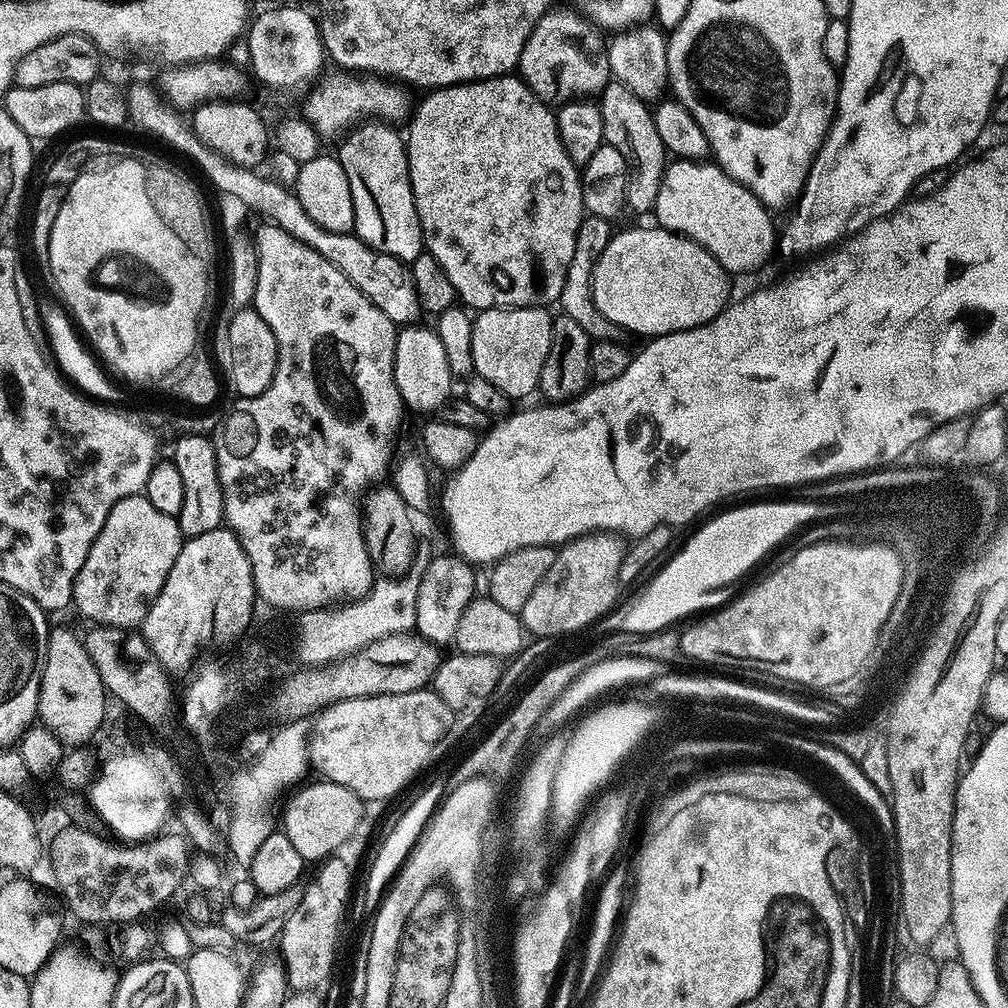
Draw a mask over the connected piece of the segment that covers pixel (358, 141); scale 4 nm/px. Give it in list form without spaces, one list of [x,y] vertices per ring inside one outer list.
[[[376,118],[357,123],[341,142],[338,159],[350,182],[350,198],[354,198],[355,235],[376,252],[411,262],[425,251],[424,235],[408,177],[406,140],[392,128],[391,123]]]

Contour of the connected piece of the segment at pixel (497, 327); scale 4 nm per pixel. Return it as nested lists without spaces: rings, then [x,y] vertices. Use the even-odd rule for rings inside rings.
[[[547,307],[543,308],[486,308],[475,313],[472,322],[472,353],[474,354],[474,362],[472,363],[475,375],[486,378],[486,382],[494,382],[494,386],[498,386],[498,390],[502,390],[502,394],[506,394],[509,401],[516,402],[523,396],[528,396],[531,392],[535,393],[540,386],[540,375],[542,374],[542,366],[546,362],[546,354],[550,354],[550,342],[552,341],[552,322],[553,313]]]

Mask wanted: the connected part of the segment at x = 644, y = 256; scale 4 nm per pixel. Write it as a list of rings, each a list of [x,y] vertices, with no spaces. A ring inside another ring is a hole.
[[[651,227],[617,231],[602,250],[592,271],[594,306],[625,333],[643,338],[701,328],[729,303],[729,273],[701,244],[679,232]]]

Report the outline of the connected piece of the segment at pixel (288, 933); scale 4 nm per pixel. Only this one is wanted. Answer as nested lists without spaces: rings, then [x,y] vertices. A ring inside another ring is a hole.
[[[333,854],[317,867],[321,868],[317,870],[316,877],[308,885],[303,885],[299,902],[282,922],[278,937],[279,959],[282,961],[283,972],[288,977],[288,987],[293,993],[311,992],[319,989],[319,984],[327,985],[333,973],[336,945],[342,936],[340,919],[346,916],[354,892],[352,868],[342,857],[343,855]]]

